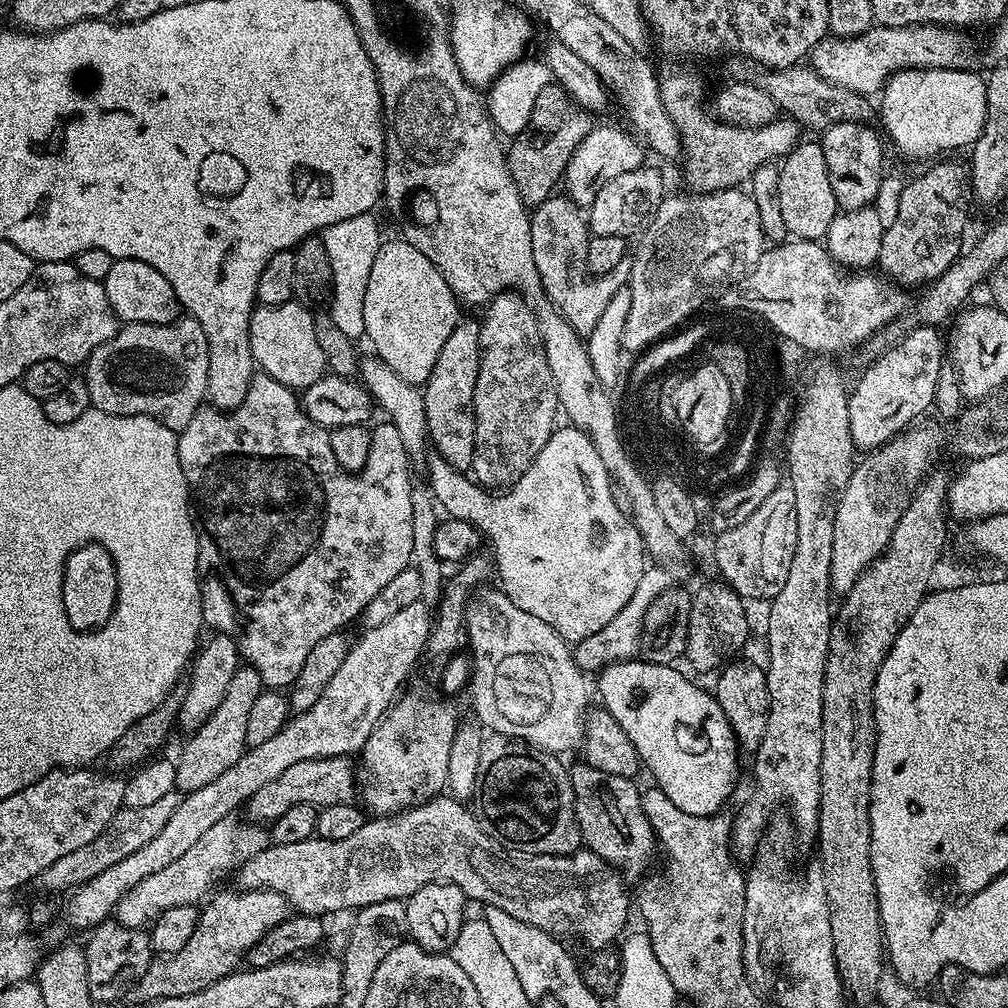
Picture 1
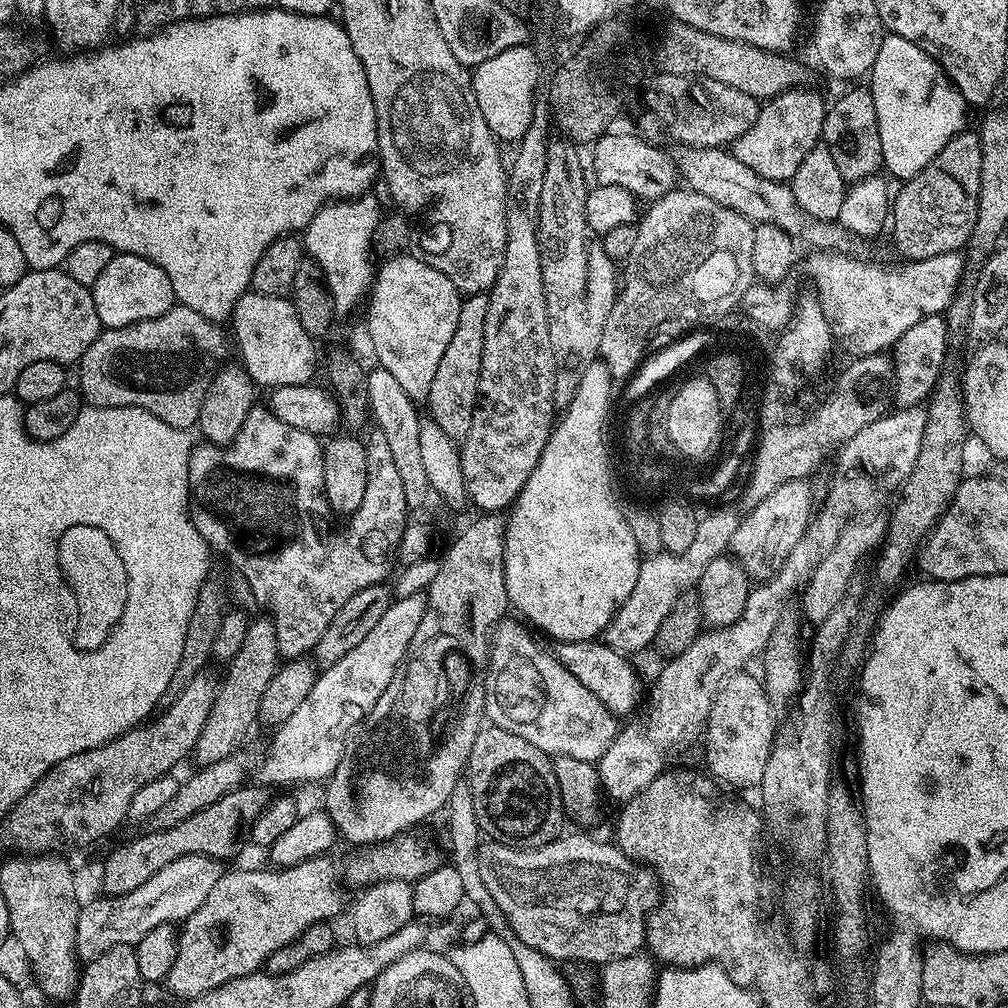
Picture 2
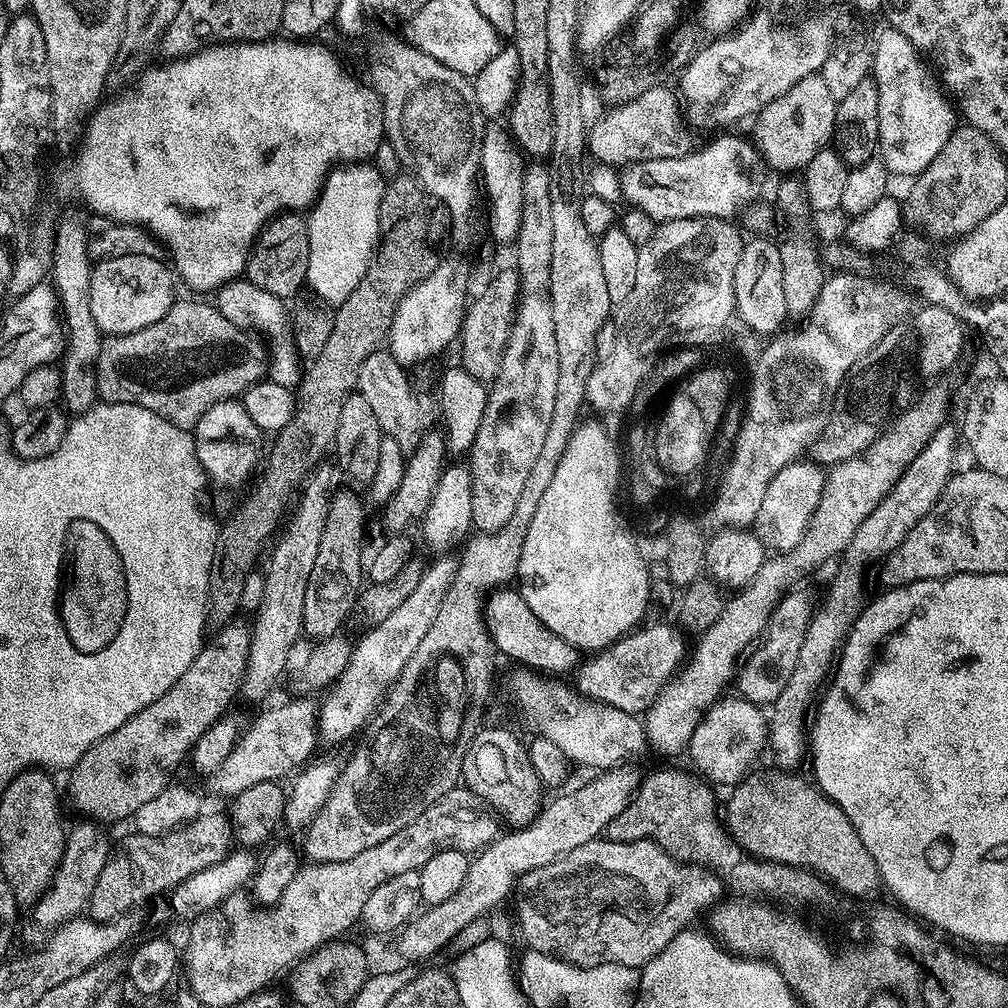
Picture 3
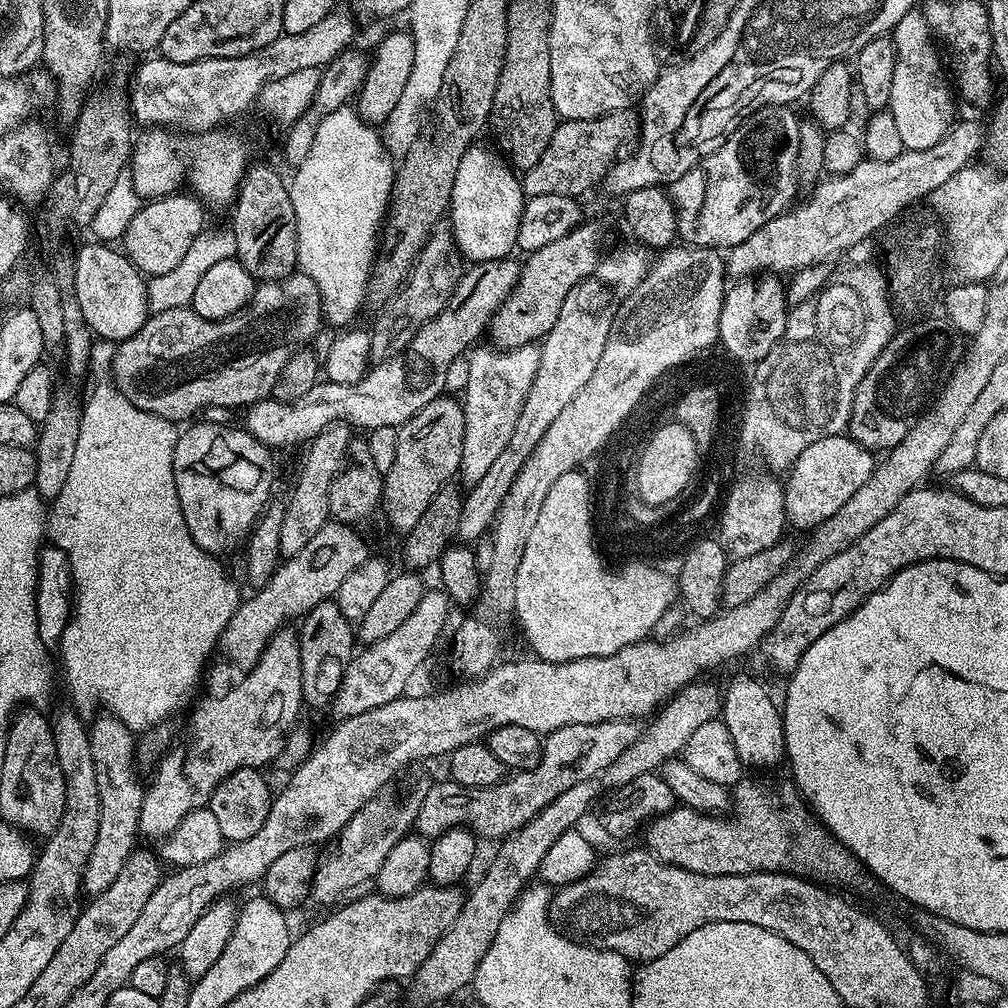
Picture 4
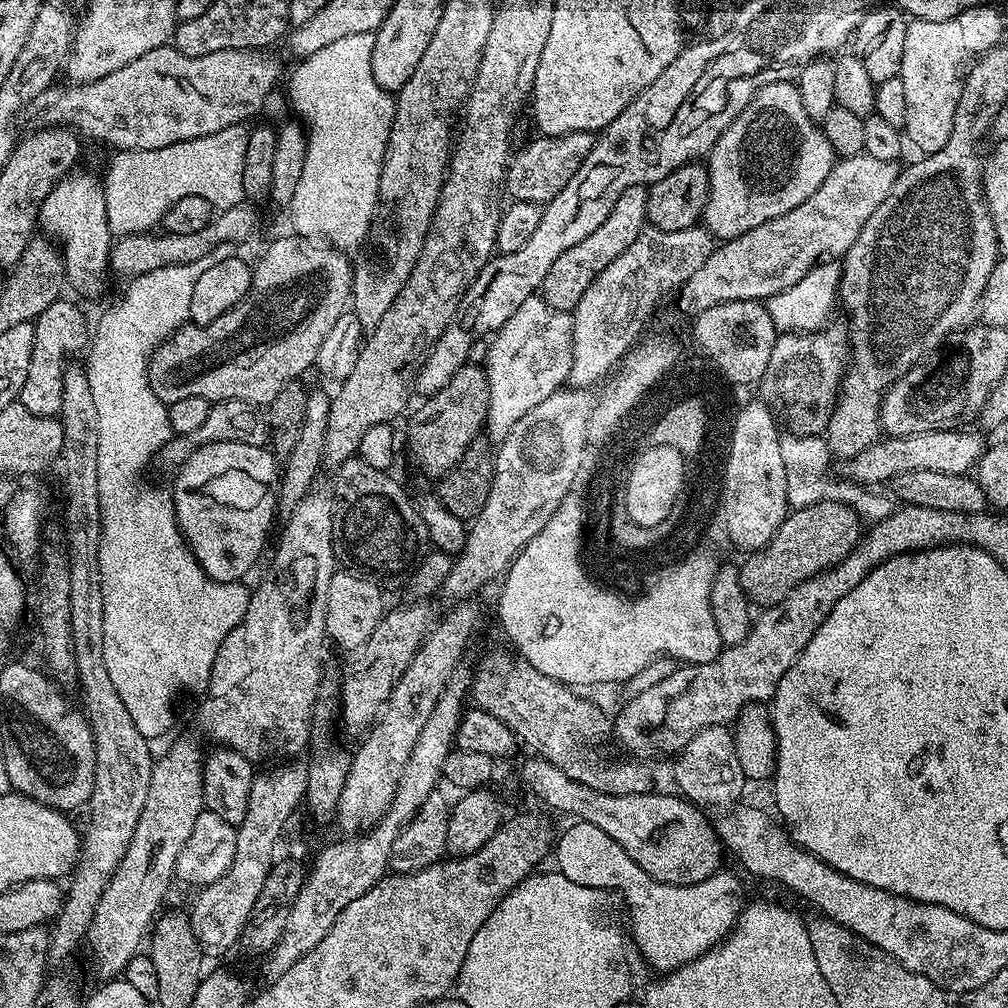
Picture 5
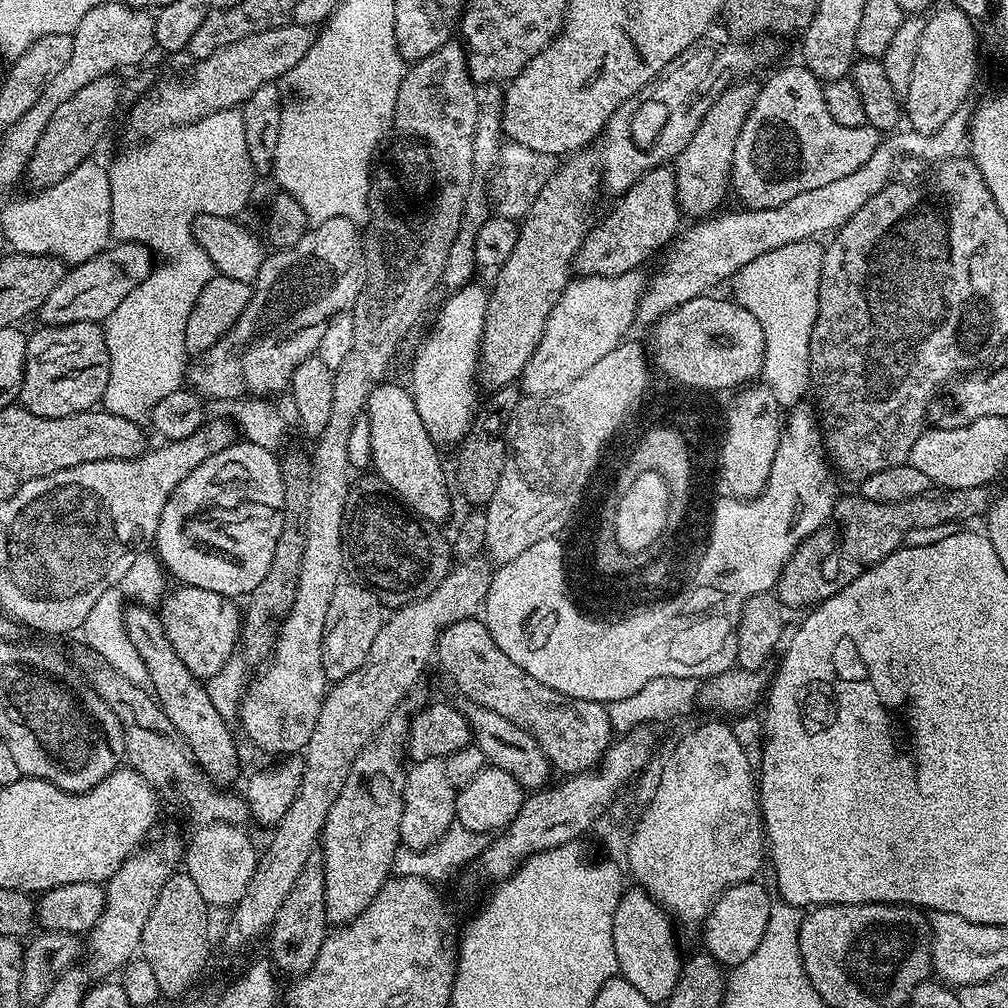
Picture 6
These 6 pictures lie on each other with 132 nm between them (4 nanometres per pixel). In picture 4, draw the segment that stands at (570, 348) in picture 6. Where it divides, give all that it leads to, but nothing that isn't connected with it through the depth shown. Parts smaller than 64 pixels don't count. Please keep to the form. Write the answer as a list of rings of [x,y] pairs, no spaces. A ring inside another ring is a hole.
[[[535,343],[503,350],[495,346],[487,347],[477,347],[467,357],[468,381],[464,384],[462,395],[464,441],[458,476],[468,486],[476,484],[478,478],[490,470],[494,458],[506,450],[506,442],[510,442],[510,434],[514,434],[514,426],[522,414],[526,396],[540,365],[540,350]]]

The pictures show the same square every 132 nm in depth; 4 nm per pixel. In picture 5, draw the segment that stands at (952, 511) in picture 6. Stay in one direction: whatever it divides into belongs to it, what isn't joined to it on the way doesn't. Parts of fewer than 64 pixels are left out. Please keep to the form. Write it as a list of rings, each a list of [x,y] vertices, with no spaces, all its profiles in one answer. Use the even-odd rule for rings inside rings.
[[[822,501],[789,511],[770,543],[758,548],[754,558],[743,561],[739,570],[742,590],[753,605],[771,606],[782,602],[790,590],[845,560],[860,545],[860,526],[860,515],[842,502]]]

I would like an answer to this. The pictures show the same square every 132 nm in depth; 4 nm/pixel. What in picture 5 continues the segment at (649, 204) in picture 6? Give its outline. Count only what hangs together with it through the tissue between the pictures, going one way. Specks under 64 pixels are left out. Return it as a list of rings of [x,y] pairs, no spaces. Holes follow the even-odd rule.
[[[645,185],[630,186],[630,190],[626,190],[622,194],[622,198],[618,198],[618,202],[614,202],[614,210],[610,214],[610,218],[606,218],[606,222],[602,222],[602,226],[598,226],[598,230],[594,230],[594,234],[582,238],[582,242],[578,242],[578,246],[570,246],[570,250],[566,250],[566,254],[562,254],[562,258],[558,258],[558,262],[554,262],[554,266],[550,266],[550,274],[546,274],[542,289],[542,299],[550,307],[559,312],[571,313],[572,309],[578,306],[578,298],[582,298],[582,294],[586,294],[586,286],[590,286],[590,282],[594,282],[594,278],[598,278],[598,274],[602,274],[602,270],[606,270],[606,266],[610,266],[610,262],[614,262],[614,258],[618,258],[618,254],[622,254],[622,250],[626,250],[626,246],[630,246],[630,242],[634,242],[634,238],[638,238],[638,234],[643,232],[646,227],[647,197],[648,188]]]

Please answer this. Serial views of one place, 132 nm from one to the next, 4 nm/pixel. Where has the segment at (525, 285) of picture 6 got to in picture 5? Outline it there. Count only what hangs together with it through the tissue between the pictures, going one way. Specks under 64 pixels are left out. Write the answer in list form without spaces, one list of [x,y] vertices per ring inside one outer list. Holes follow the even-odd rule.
[[[469,362],[460,368],[412,416],[408,424],[408,452],[412,460],[428,476],[439,478],[459,462],[462,454],[472,447],[476,436],[485,427],[488,418],[488,373]],[[476,436],[476,437],[475,437]]]

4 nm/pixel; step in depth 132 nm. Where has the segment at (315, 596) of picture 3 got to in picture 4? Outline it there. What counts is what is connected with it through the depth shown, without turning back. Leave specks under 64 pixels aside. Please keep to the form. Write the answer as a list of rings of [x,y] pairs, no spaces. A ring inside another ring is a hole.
[[[329,598],[318,602],[299,621],[298,639],[302,658],[302,694],[307,707],[320,708],[331,705],[344,681],[344,672],[348,661],[354,655],[354,624],[342,614],[335,599]]]

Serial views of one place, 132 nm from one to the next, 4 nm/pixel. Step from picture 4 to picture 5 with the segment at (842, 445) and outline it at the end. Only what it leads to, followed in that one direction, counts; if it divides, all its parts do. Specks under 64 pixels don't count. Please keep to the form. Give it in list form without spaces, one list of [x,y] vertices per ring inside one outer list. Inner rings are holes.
[[[972,430],[936,431],[916,436],[894,436],[881,439],[874,446],[870,446],[853,460],[847,461],[847,475],[853,481],[865,486],[880,486],[883,480],[891,481],[893,478],[906,474],[906,470],[938,470],[939,473],[962,473],[967,475],[973,471],[986,449],[986,442]]]

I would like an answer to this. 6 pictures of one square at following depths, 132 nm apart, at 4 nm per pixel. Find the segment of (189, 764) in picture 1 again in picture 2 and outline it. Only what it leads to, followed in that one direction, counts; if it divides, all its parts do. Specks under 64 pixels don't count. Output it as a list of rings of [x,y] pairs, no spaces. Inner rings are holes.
[[[253,619],[246,630],[246,639],[238,646],[238,654],[227,661],[228,673],[224,676],[224,684],[217,687],[214,706],[210,706],[210,718],[206,718],[206,726],[202,726],[202,734],[198,734],[198,742],[194,749],[196,764],[203,766],[213,764],[222,758],[233,755],[236,748],[248,736],[248,731],[258,724],[262,693],[270,686],[270,678],[274,678],[277,668],[282,663],[280,643],[276,633],[276,625],[271,619]]]

